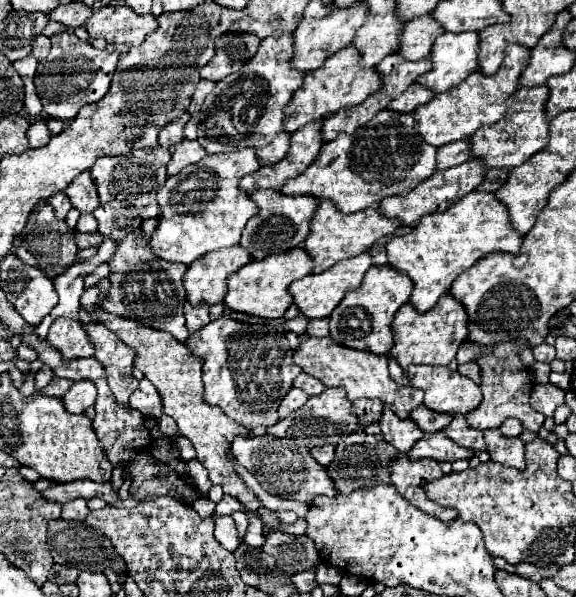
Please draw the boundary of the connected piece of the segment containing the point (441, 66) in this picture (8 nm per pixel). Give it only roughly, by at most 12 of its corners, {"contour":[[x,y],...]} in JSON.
{"contour":[[442,33],[416,83],[444,93],[478,69],[478,33]]}

